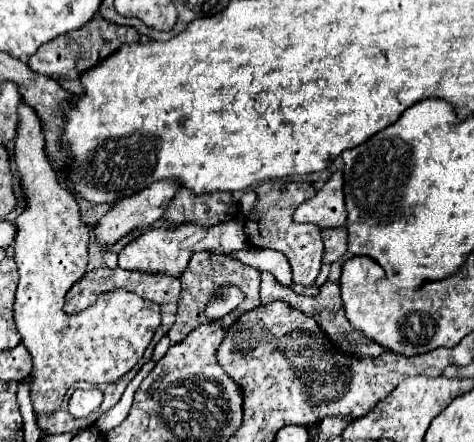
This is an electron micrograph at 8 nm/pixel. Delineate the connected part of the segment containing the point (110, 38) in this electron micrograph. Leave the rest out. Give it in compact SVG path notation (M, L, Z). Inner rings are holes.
M96 16L96 20L90 20L84 28L76 30L76 32L66 32L56 36L54 40L42 44L42 48L38 48L38 52L28 60L28 66L44 76L50 76L52 80L56 80L66 92L80 96L82 88L78 82L78 76L96 66L100 60L104 60L106 56L110 56L112 52L116 52L124 42L138 42L140 40L140 32L132 26L120 26L114 22L104 20L102 16Z

